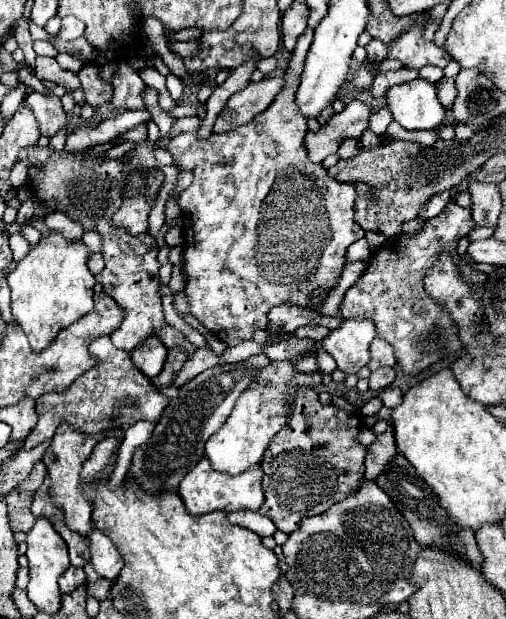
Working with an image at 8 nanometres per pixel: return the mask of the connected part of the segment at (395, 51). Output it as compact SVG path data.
M424 21L414 23L412 29L402 33L392 45L386 45L378 39L372 39L366 47L370 61L384 61L384 59L398 59L406 69L420 69L424 65L438 65L446 67L450 63L450 55L436 47L432 41L424 37Z

